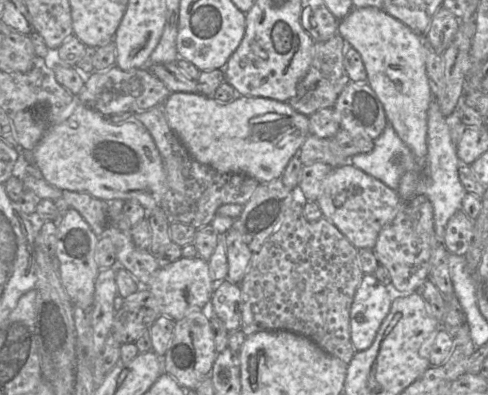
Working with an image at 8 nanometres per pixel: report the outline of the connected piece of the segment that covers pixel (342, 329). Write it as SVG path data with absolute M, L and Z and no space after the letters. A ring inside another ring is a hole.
M296 198L280 227L259 252L253 253L249 268L239 284L242 296L240 329L245 336L260 331L292 331L308 337L325 352L348 365L356 352L351 341L350 310L363 276L358 249L324 216L315 222L307 221L303 215L302 199Z

